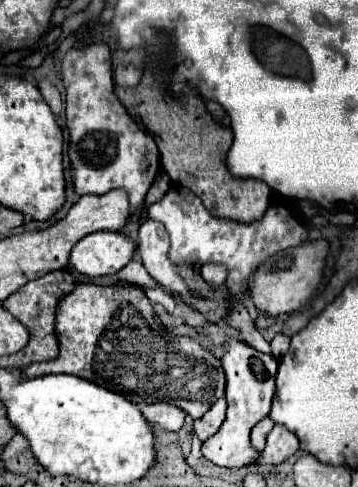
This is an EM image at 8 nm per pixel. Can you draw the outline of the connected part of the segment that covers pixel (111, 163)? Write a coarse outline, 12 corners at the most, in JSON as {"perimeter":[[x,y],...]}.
{"perimeter":[[107,44],[63,60],[75,192],[129,192],[159,168],[155,140],[115,96]]}

